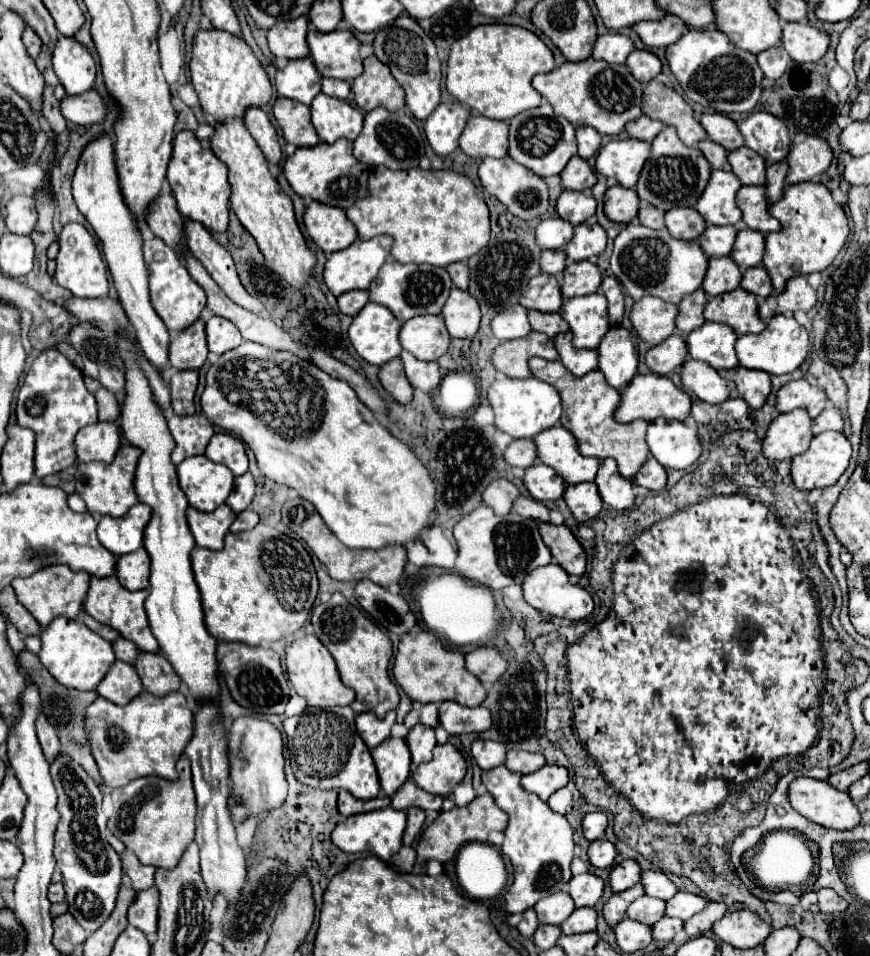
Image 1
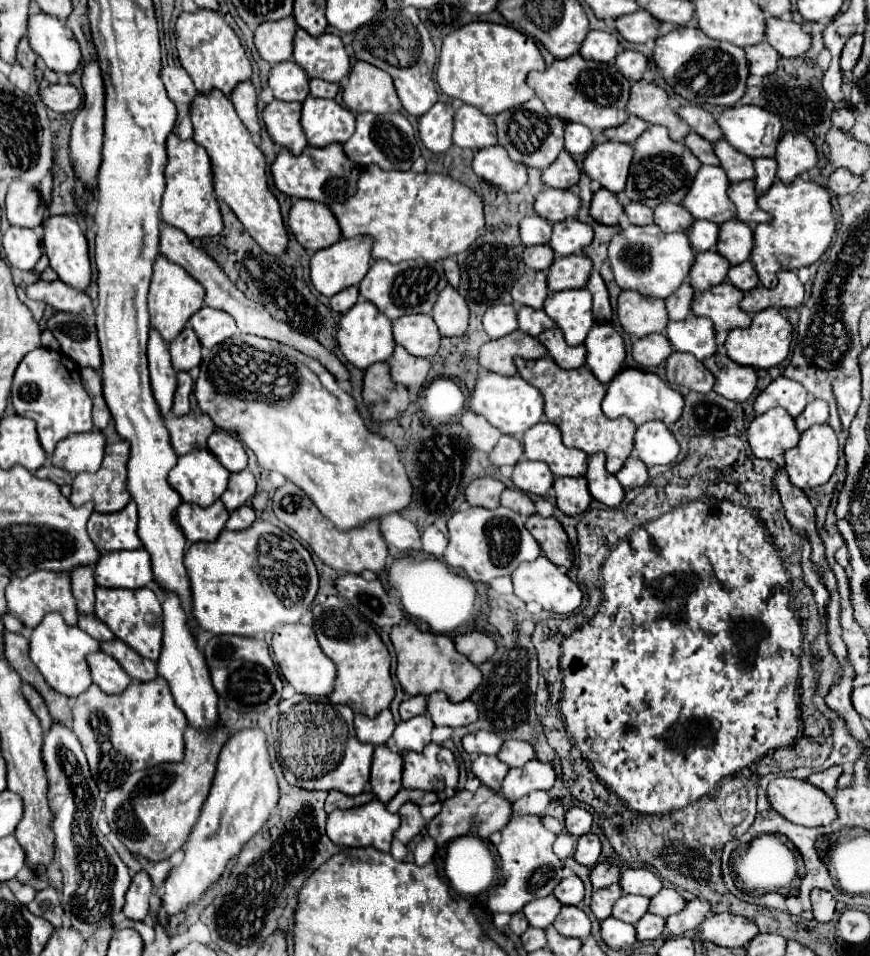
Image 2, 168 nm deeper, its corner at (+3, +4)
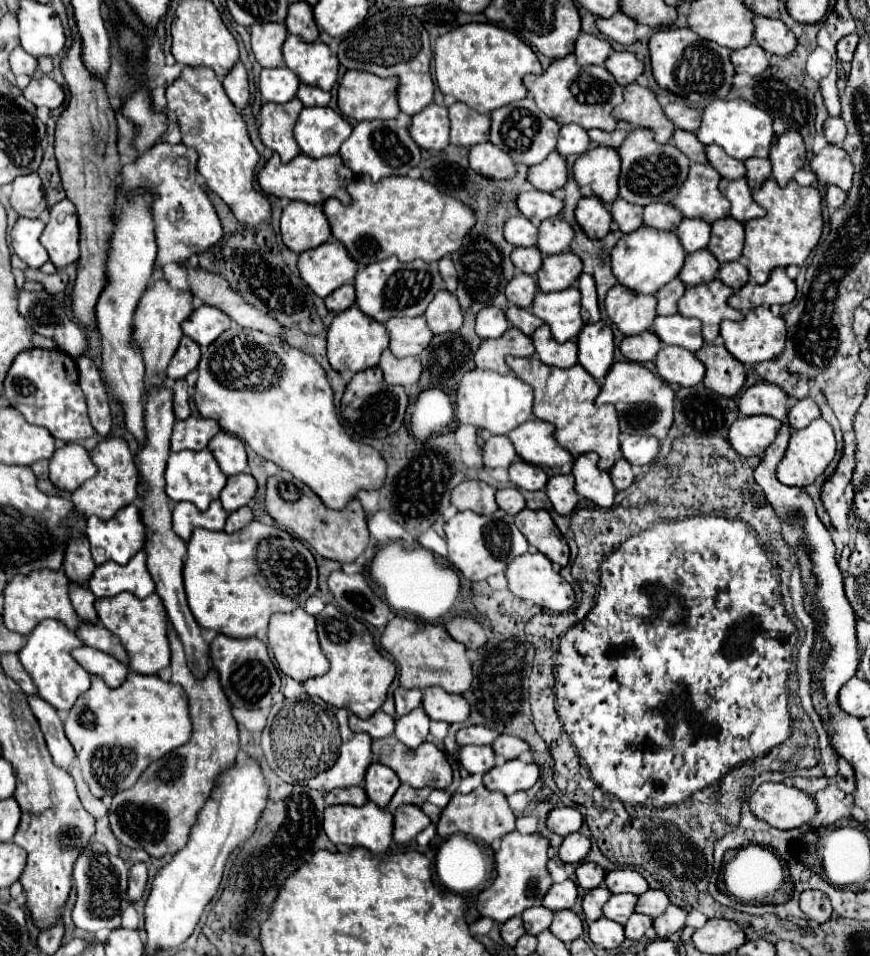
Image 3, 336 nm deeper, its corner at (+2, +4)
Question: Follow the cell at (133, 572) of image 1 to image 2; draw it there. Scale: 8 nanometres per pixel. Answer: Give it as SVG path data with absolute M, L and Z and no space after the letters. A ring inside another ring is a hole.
M147 549L103 553L95 565L95 583L99 587L141 589L153 581L151 555Z

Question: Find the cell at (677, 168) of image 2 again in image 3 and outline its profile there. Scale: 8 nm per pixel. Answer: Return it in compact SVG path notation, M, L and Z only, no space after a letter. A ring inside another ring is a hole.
M646 127L632 129L632 133L626 137L626 143L618 147L618 153L622 159L620 197L642 207L656 201L672 203L690 171L690 159L686 159L686 155L682 155L682 151L678 151L678 147L672 143L658 143L654 139L654 131Z

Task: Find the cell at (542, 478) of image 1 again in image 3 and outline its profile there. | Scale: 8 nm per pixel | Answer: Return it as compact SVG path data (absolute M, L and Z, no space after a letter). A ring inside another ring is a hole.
M516 457L510 465L510 481L518 487L518 489L526 489L526 491L542 491L548 483L548 475L532 463L526 463L524 459Z

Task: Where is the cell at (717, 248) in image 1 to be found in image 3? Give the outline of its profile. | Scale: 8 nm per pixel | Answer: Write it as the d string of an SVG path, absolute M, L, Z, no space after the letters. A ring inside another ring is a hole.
M682 219L676 235L680 237L686 253L700 251L710 241L710 223L702 223L702 219Z

